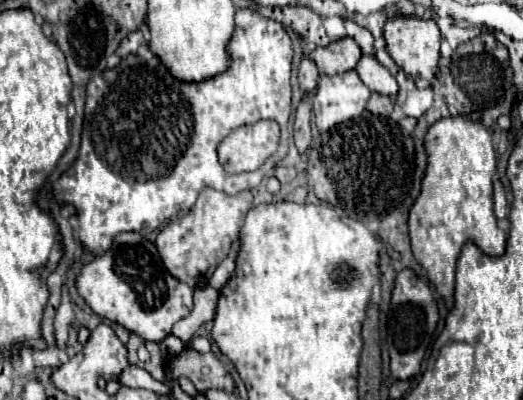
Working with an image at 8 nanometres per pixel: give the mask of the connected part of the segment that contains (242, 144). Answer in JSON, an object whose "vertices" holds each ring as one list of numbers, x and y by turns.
{"vertices":[[261,120,257,124,241,126,223,138,217,146,221,166,227,174,241,174,259,170,279,146,279,126,273,120]]}

